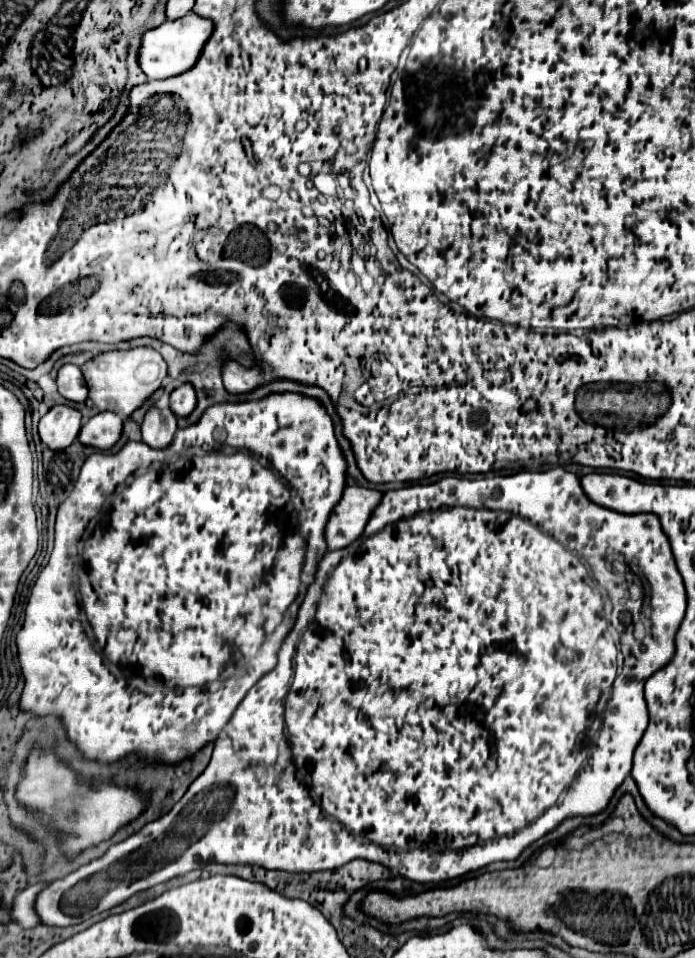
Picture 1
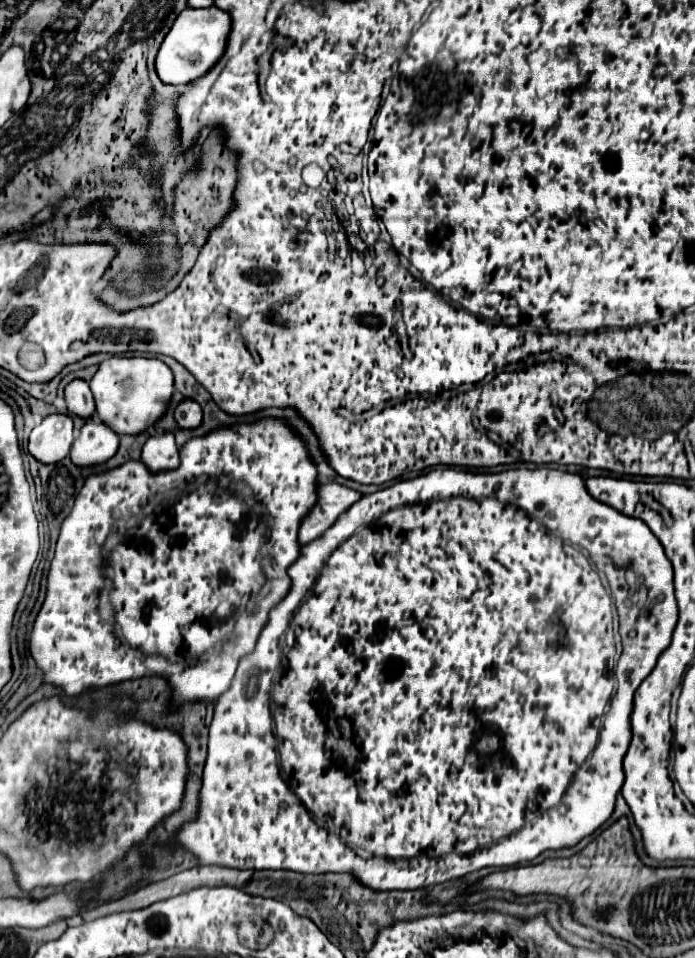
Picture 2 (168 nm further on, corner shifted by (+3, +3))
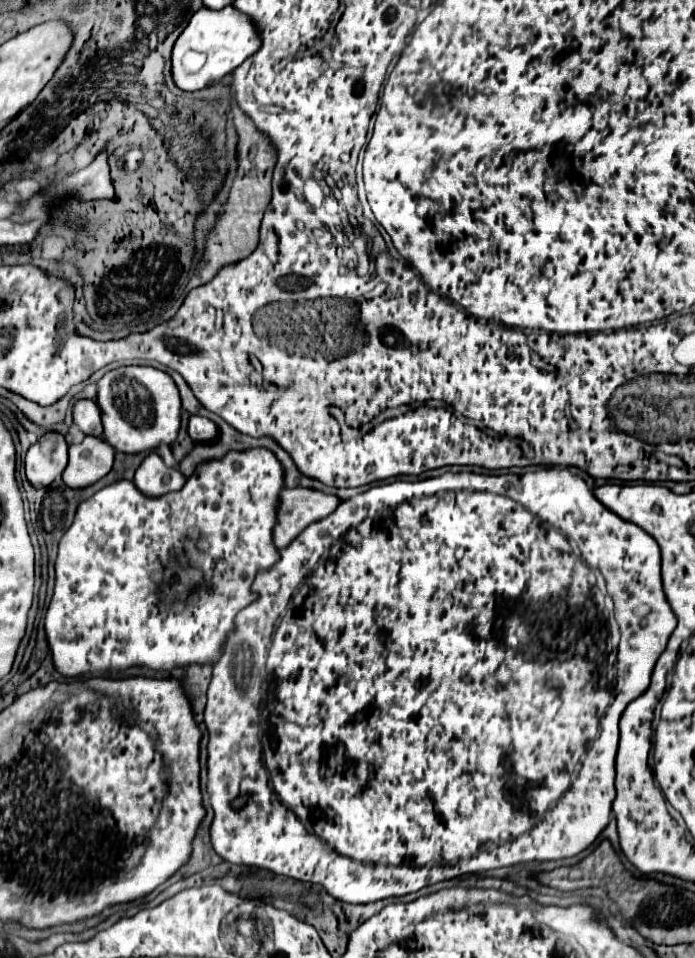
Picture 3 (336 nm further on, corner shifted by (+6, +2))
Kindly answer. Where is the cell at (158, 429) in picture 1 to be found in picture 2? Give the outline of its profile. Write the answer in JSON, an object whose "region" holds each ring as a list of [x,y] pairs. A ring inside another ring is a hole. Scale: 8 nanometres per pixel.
{"region":[[[161,432],[157,436],[151,436],[141,454],[141,462],[147,466],[149,472],[167,472],[179,468],[179,448],[175,444],[175,438],[171,432]]]}

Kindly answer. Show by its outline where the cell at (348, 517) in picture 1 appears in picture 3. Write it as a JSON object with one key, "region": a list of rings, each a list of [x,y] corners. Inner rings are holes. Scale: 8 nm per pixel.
{"region":[[[284,489],[280,495],[278,523],[274,527],[276,547],[288,547],[310,523],[328,517],[338,505],[340,499],[336,495],[328,495],[316,489]]]}

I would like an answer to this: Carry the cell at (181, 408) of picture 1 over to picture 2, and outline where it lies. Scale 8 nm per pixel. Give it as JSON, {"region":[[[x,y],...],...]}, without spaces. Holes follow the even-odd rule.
{"region":[[[183,400],[177,408],[175,408],[175,420],[179,424],[179,428],[197,428],[203,420],[203,412],[201,406],[195,400]]]}

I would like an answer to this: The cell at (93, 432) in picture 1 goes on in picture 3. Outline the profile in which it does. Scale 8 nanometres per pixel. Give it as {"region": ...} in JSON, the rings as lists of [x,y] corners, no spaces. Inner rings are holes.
{"region":[[[86,435],[82,443],[70,445],[70,461],[64,469],[64,483],[72,489],[82,489],[102,479],[114,461],[114,449],[102,437]]]}

